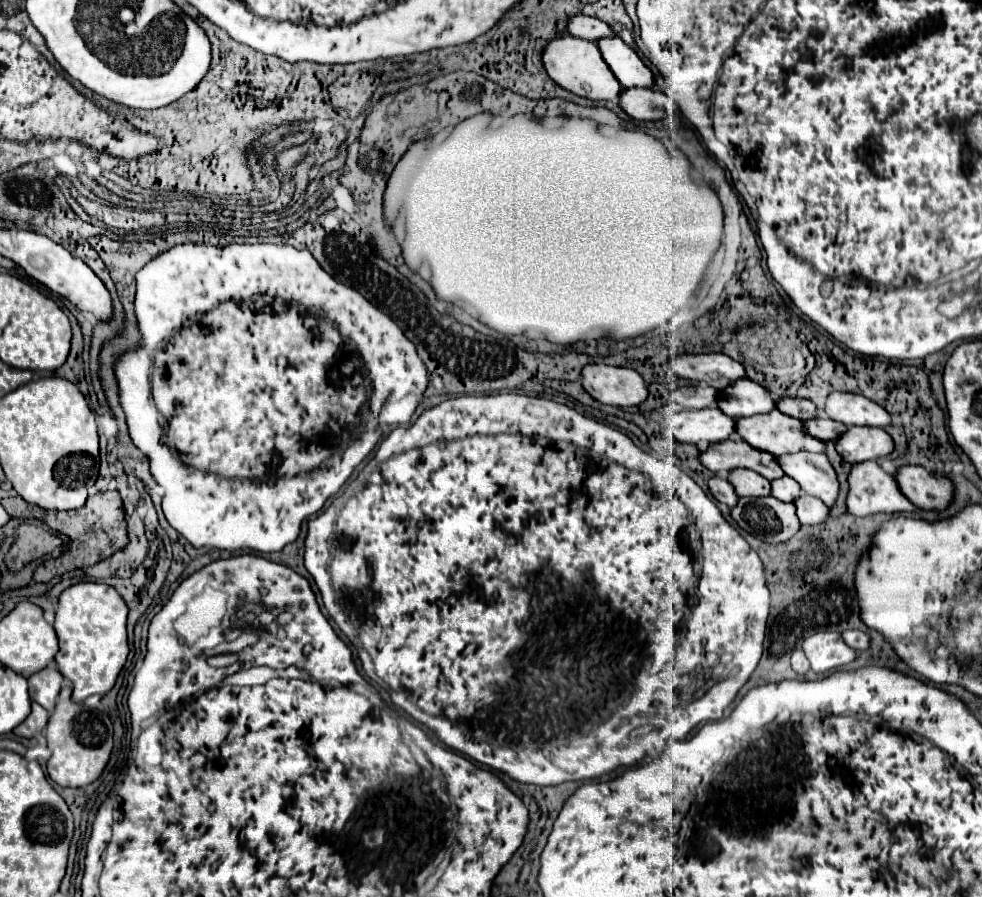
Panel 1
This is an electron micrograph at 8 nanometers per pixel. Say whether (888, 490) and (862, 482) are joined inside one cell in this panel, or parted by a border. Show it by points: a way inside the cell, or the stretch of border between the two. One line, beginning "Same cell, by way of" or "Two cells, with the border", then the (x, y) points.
Same cell, by way of (875, 483)

